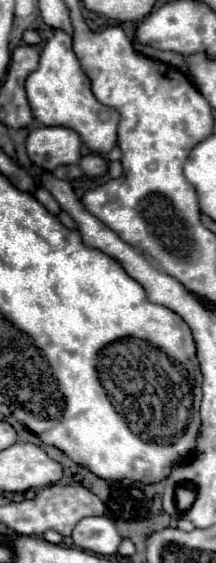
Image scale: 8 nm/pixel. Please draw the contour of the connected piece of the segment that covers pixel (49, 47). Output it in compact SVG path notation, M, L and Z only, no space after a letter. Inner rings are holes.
M58 29L54 37L46 41L40 53L38 69L26 79L26 95L36 123L74 129L86 147L100 155L110 153L110 149L116 147L116 127L120 115L112 107L102 109L102 103L92 95L90 81L80 69L80 63L72 51L72 37L66 31Z

